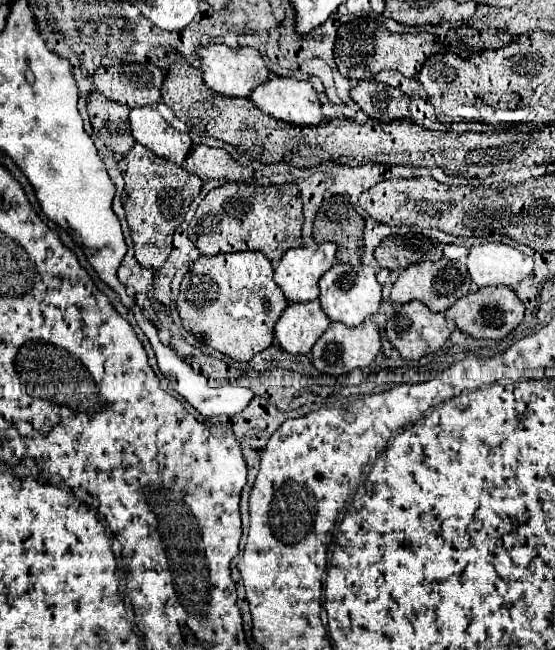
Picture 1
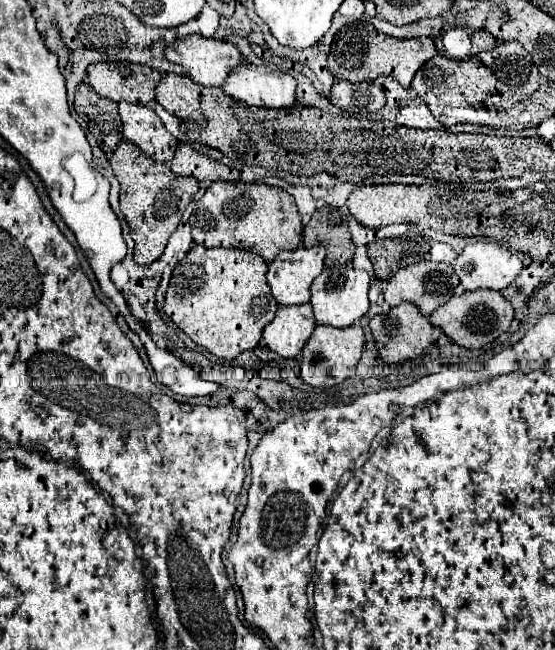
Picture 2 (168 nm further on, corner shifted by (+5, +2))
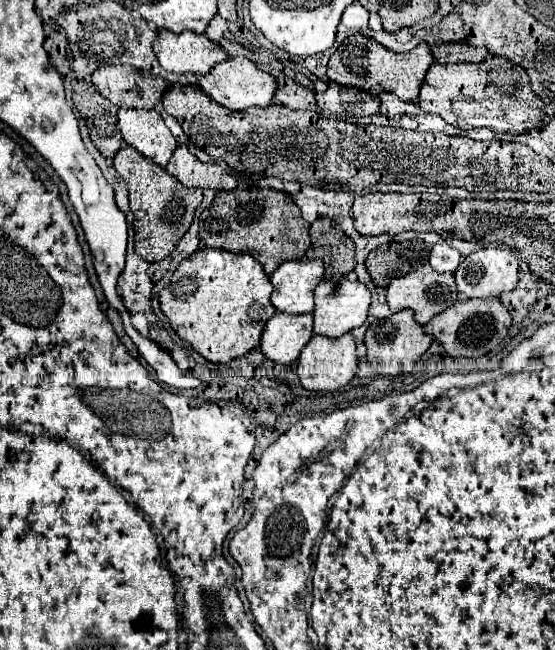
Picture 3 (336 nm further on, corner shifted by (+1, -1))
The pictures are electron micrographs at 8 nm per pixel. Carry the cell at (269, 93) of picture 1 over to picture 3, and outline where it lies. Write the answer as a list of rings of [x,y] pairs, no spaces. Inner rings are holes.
[[[235,56],[235,58],[223,60],[209,74],[197,76],[197,82],[209,98],[213,98],[215,102],[219,102],[221,106],[225,106],[229,110],[247,110],[251,106],[269,106],[273,102],[275,88],[277,88],[275,78],[271,74],[259,70],[245,56]]]

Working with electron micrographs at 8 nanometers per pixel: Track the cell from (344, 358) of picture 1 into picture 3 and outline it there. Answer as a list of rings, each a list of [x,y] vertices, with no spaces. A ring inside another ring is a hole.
[[[347,332],[337,340],[329,340],[325,336],[315,334],[309,340],[309,344],[301,350],[301,356],[297,360],[297,374],[299,374],[301,386],[305,390],[331,392],[331,390],[337,390],[337,388],[345,386],[357,374],[357,354],[355,354],[353,334]]]

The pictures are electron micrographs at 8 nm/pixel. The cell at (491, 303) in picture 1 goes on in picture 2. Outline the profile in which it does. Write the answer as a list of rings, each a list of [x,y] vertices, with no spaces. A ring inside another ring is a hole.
[[[477,289],[465,291],[463,295],[453,295],[445,305],[441,305],[429,321],[443,329],[443,333],[461,347],[483,347],[495,341],[501,333],[505,333],[515,319],[513,305],[493,289]]]

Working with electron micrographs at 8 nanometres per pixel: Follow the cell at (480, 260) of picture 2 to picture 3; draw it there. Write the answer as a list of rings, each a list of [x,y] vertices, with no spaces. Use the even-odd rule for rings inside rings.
[[[495,246],[477,250],[461,260],[455,272],[455,282],[457,282],[457,290],[463,292],[467,298],[497,298],[503,292],[515,290],[519,282],[519,260],[513,256],[511,250],[503,250]]]

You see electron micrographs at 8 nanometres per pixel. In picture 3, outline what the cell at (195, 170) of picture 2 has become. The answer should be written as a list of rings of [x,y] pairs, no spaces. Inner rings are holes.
[[[181,144],[173,152],[165,170],[187,188],[199,186],[199,188],[213,188],[213,190],[233,190],[237,186],[237,180],[231,174],[227,174],[217,164],[205,164],[197,160],[185,144]]]

